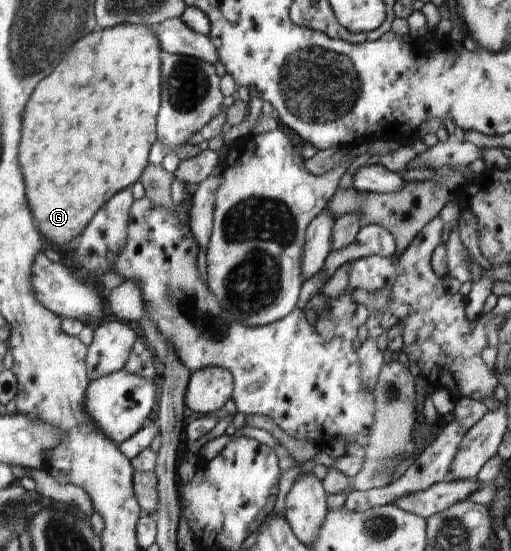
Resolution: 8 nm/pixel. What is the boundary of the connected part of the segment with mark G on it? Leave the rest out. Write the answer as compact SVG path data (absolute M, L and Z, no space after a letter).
M119 24L112 28L101 28L96 32L77 40L77 45L69 50L69 57L57 64L57 73L53 77L45 77L41 81L41 89L33 94L33 101L29 102L29 109L25 112L25 137L21 137L21 171L25 173L25 193L29 193L29 205L33 205L33 217L37 217L37 229L41 230L43 236L51 241L55 247L67 247L73 239L77 239L82 233L91 218L103 208L117 192L131 187L144 173L147 167L147 155L151 145L155 143L155 117L159 111L159 91L161 79L161 53L160 42L156 35L145 24Z

